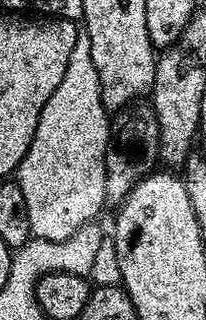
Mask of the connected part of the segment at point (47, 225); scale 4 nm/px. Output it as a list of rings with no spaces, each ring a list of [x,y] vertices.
[[[79,34],[76,38],[76,46],[72,46],[72,58],[68,58],[68,70],[64,70],[64,78],[60,78],[60,86],[56,86],[56,90],[52,90],[52,98],[48,98],[48,102],[44,102],[44,110],[40,114],[40,122],[36,126],[36,134],[28,146],[28,154],[24,154],[24,158],[18,164],[16,173],[20,190],[24,190],[24,202],[28,205],[30,231],[37,239],[60,242],[64,238],[72,238],[72,234],[79,232],[86,224],[95,223],[99,219],[98,215],[101,214],[102,207],[107,207],[106,147],[110,144],[110,121],[111,117],[108,115],[108,110],[100,98],[100,78],[98,77],[98,71],[96,70],[96,66],[92,66],[92,46],[90,45],[90,40],[85,34]]]

